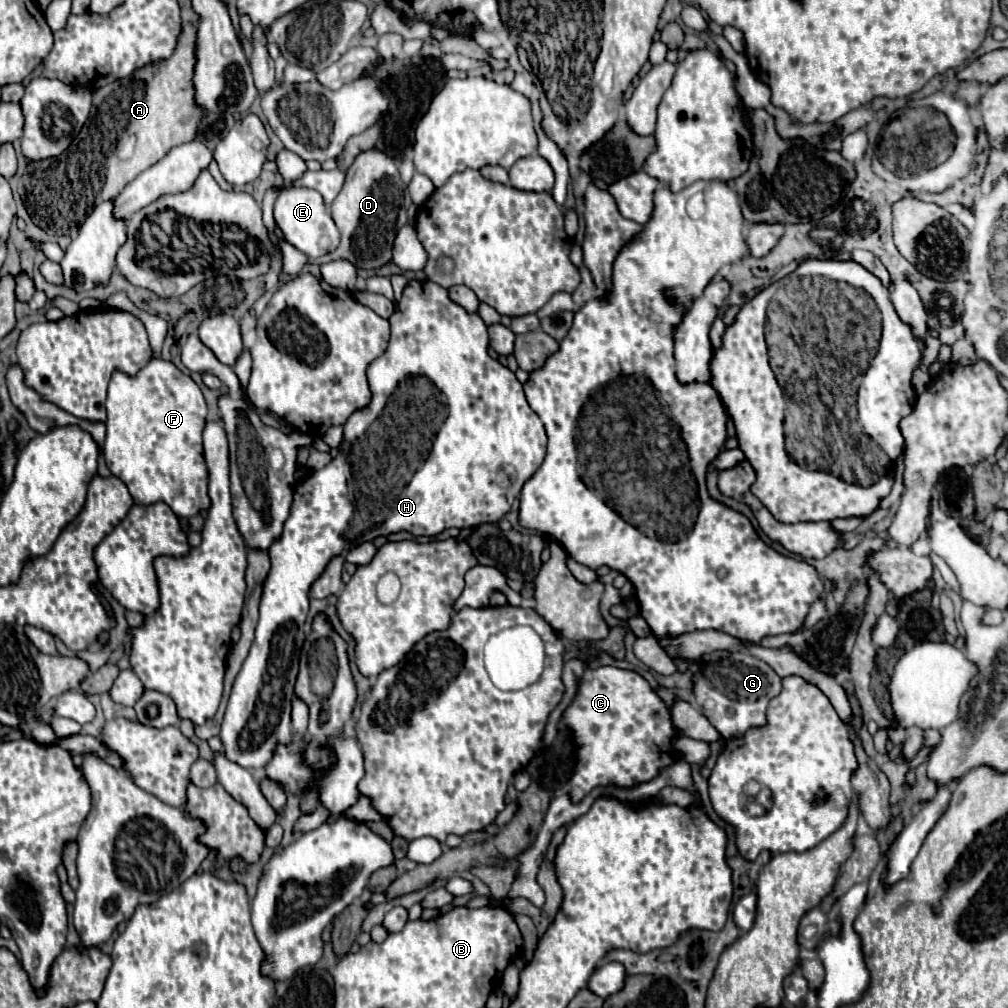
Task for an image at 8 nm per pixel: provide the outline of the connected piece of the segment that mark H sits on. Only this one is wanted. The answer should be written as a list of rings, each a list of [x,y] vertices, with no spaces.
[[[409,281],[403,289],[403,297],[401,297],[395,313],[389,317],[389,323],[391,323],[389,347],[367,369],[367,379],[369,379],[369,387],[373,393],[371,403],[367,407],[355,411],[349,417],[349,421],[345,423],[343,443],[339,445],[339,453],[331,461],[331,465],[327,465],[325,469],[309,473],[307,477],[303,477],[297,483],[295,495],[293,495],[293,505],[291,505],[291,515],[285,521],[285,531],[283,531],[281,539],[277,543],[273,543],[269,549],[271,571],[267,575],[267,581],[263,583],[263,597],[261,597],[261,607],[259,607],[261,617],[257,623],[255,641],[251,645],[251,651],[249,651],[239,675],[233,681],[233,691],[231,691],[225,719],[223,719],[221,733],[219,733],[225,757],[229,761],[245,767],[245,769],[263,769],[265,763],[269,761],[269,757],[273,755],[277,741],[279,743],[291,741],[291,697],[293,697],[293,685],[295,685],[297,669],[299,669],[299,653],[301,653],[301,645],[305,641],[303,627],[305,627],[305,619],[309,613],[309,587],[321,575],[321,571],[331,561],[331,557],[341,555],[345,549],[351,549],[353,545],[357,545],[361,541],[373,541],[379,535],[389,535],[395,531],[407,531],[413,535],[439,535],[441,531],[451,529],[451,527],[463,529],[463,527],[477,527],[483,523],[493,523],[493,521],[501,519],[511,509],[511,503],[519,495],[523,483],[539,469],[539,465],[543,463],[543,457],[545,457],[545,447],[547,447],[545,427],[543,427],[541,419],[531,411],[531,407],[523,395],[523,385],[517,381],[515,373],[509,371],[507,367],[503,367],[499,361],[489,357],[489,353],[487,353],[489,351],[487,325],[481,321],[481,317],[477,313],[471,315],[465,309],[461,309],[459,303],[451,301],[449,291],[437,283]]]

